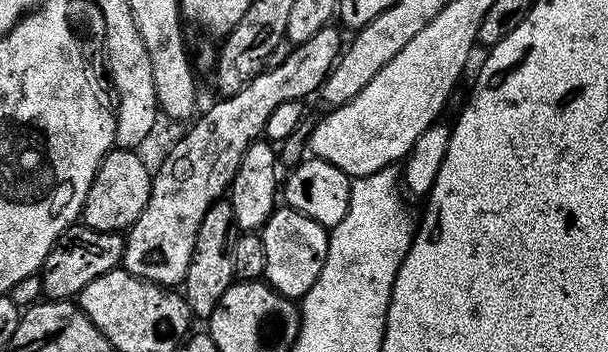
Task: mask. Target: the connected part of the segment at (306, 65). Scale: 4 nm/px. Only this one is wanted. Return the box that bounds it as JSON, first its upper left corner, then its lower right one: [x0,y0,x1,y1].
[121,26,345,288]

